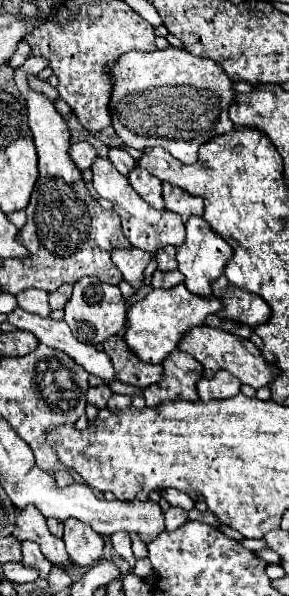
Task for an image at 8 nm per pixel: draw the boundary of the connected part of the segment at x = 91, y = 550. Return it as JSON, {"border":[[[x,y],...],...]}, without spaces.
{"border":[[[76,519],[64,521],[64,543],[70,559],[76,565],[94,565],[102,557],[104,539],[86,523]]]}

